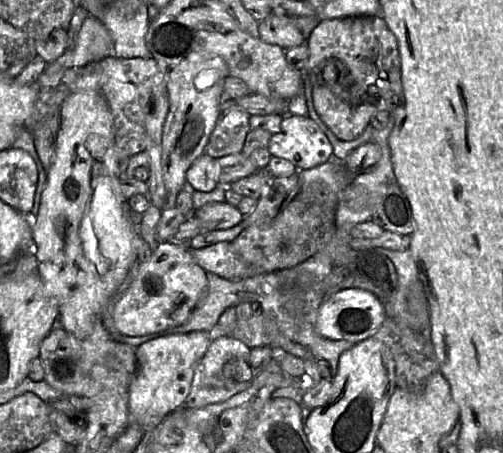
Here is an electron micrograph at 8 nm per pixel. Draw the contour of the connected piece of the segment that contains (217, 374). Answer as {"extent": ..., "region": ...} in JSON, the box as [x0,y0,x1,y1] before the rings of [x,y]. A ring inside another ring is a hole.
{"extent":[184,335,252,408],"region":[[[213,335],[205,355],[195,368],[190,393],[186,398],[184,406],[188,408],[204,408],[210,404],[224,402],[232,396],[248,389],[252,380],[237,382],[227,379],[222,375],[222,367],[229,360],[245,360],[249,364],[250,352],[251,349],[248,346],[230,335]]]}

